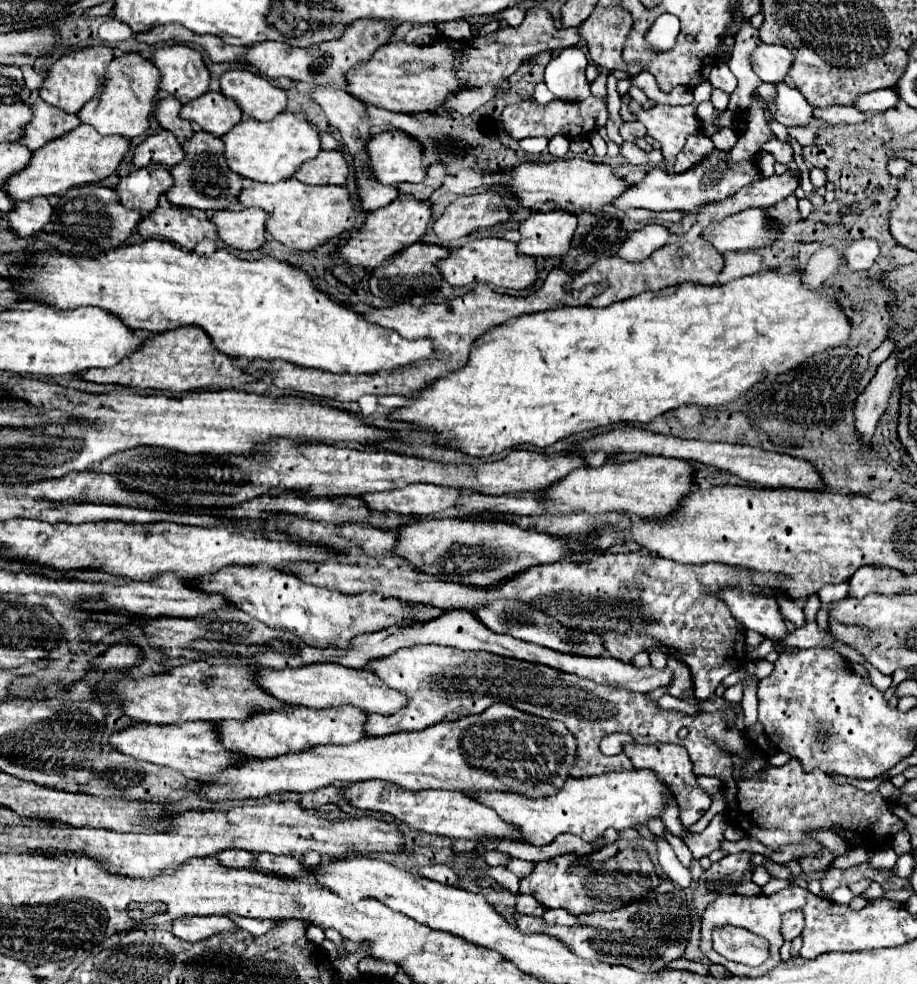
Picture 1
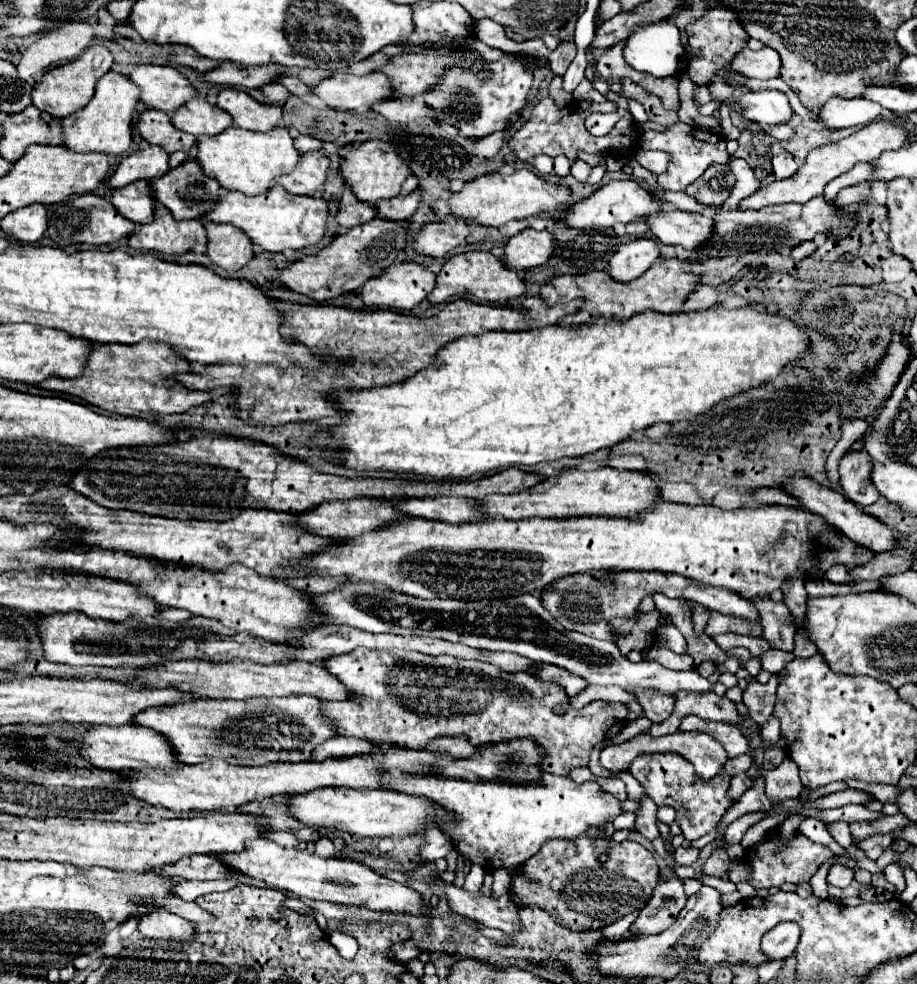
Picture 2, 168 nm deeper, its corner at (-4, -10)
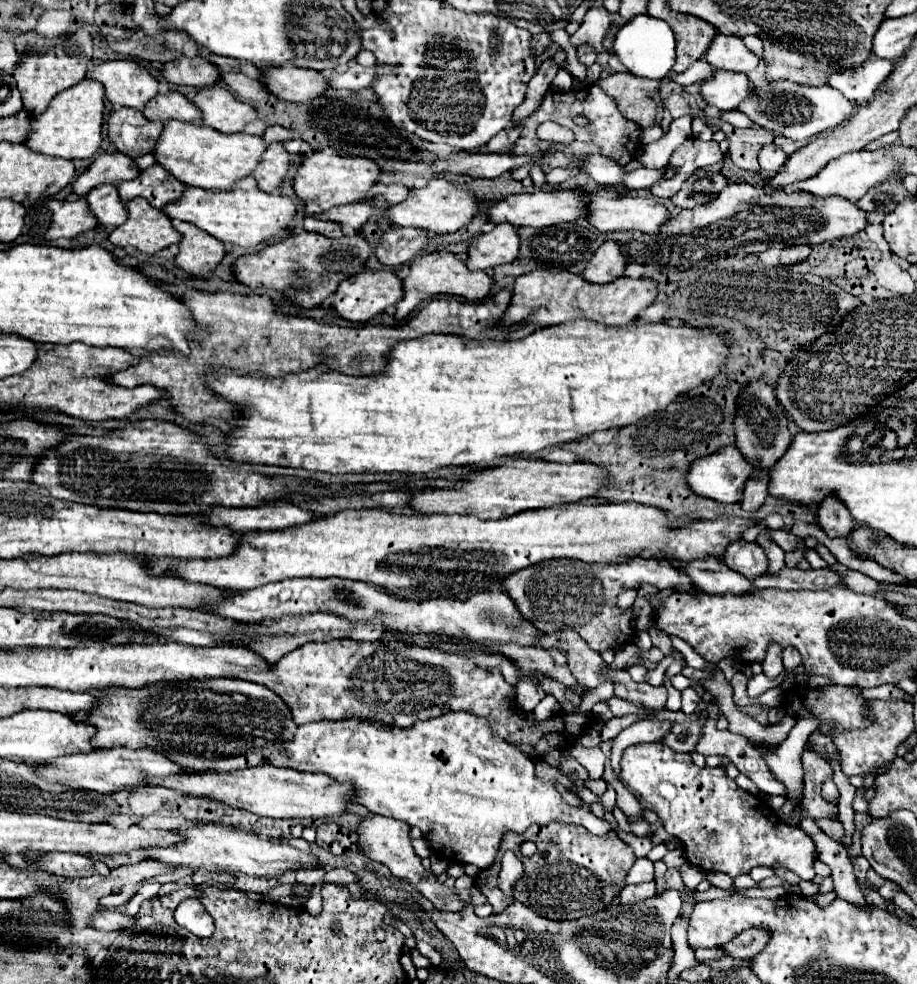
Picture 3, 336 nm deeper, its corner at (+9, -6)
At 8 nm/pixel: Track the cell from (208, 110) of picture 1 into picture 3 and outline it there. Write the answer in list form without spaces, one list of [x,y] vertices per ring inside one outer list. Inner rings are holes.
[[[167,92],[155,96],[143,110],[147,120],[179,120],[179,122],[189,122],[189,124],[201,124],[201,110],[193,106],[189,98],[185,98],[179,92]]]

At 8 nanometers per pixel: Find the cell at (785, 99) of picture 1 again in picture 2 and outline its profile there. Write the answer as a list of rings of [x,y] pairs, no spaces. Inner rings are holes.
[[[760,90],[760,92],[744,92],[734,100],[734,110],[760,126],[788,122],[792,116],[790,102],[786,94],[780,90]]]

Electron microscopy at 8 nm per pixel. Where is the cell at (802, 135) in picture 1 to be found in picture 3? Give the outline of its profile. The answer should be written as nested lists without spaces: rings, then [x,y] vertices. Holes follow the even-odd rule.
[[[727,112],[727,114],[721,114],[721,118],[723,120],[727,120],[729,124],[733,124],[733,126],[737,126],[737,128],[759,128],[751,118],[747,118],[747,114],[743,114],[743,112]]]

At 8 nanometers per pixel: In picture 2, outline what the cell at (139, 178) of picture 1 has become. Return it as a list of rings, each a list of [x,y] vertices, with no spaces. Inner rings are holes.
[[[132,182],[112,192],[112,206],[134,224],[146,224],[154,218],[154,196],[148,190],[148,182]]]

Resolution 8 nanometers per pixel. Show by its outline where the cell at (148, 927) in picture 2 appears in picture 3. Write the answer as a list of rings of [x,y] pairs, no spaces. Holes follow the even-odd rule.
[[[99,910],[93,918],[93,926],[97,930],[127,930],[137,922],[135,916],[117,912],[117,910]]]

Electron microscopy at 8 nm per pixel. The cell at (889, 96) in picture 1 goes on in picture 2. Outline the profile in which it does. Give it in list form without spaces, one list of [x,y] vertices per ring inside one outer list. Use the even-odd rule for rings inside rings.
[[[830,98],[820,110],[818,120],[828,130],[844,130],[858,124],[868,124],[876,120],[882,112],[882,106],[864,98]]]

